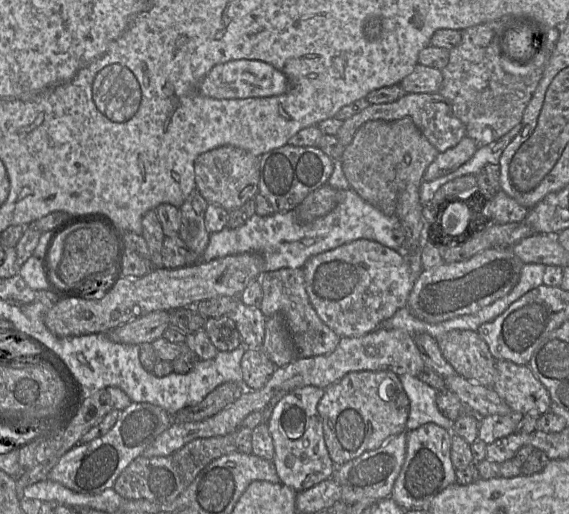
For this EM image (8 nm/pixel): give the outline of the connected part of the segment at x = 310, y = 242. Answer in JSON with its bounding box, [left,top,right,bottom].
[201,189,405,272]

